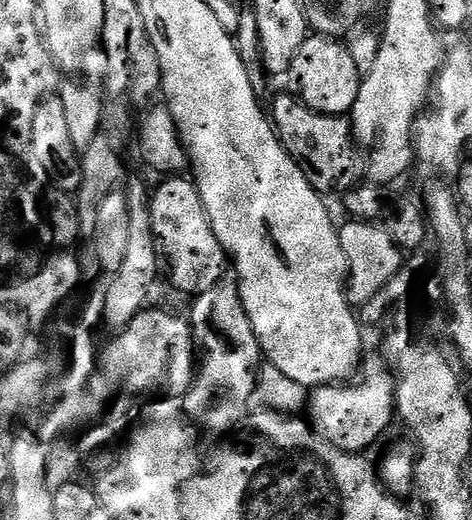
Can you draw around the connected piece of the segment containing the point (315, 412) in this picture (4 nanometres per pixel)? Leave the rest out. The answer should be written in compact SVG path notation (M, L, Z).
M386 359L369 360L362 365L361 375L354 382L324 384L309 396L311 427L341 452L366 453L366 448L373 447L382 438L391 419L394 421L397 416L394 371Z

